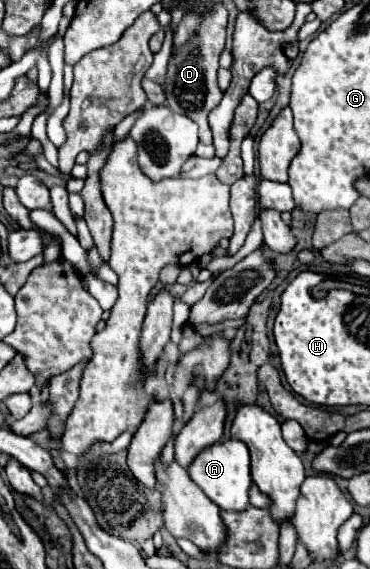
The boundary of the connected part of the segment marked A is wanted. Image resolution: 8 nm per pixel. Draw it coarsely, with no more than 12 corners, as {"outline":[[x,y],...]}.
{"outline":[[243,441],[209,445],[189,477],[221,509],[247,509]]}

